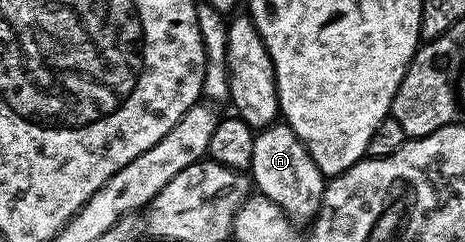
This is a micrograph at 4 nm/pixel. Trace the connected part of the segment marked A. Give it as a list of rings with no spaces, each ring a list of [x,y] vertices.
[[[275,123],[266,129],[259,129],[254,134],[252,163],[248,170],[252,185],[261,196],[276,203],[295,223],[313,222],[326,190],[326,181],[320,167],[308,155],[304,143],[285,123]]]

